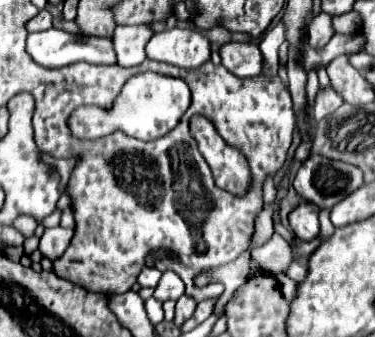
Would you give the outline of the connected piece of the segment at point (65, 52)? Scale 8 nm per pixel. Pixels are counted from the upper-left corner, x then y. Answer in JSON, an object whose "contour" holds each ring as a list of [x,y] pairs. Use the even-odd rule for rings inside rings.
{"contour":[[[49,28],[45,32],[27,36],[27,54],[45,68],[61,68],[71,62],[89,62],[115,66],[117,54],[109,38],[77,38],[65,30]]]}

